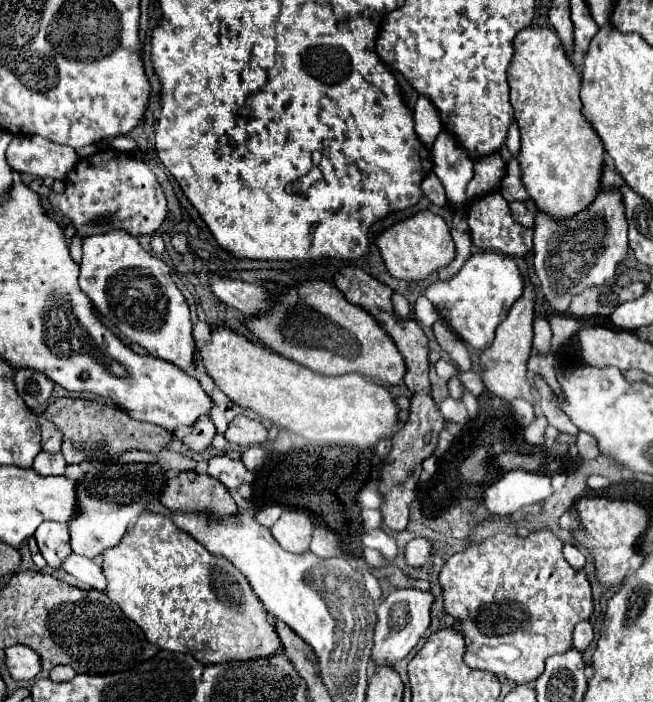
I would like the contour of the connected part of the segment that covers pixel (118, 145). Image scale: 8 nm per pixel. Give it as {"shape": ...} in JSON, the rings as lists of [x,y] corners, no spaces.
{"shape":[[[123,135],[123,137],[115,137],[115,139],[111,141],[111,147],[117,149],[117,151],[123,151],[123,153],[133,151],[135,145],[137,145],[137,143],[135,143],[131,137],[127,137],[127,135]]]}

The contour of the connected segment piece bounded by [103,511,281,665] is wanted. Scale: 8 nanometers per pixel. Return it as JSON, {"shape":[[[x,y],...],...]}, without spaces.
{"shape":[[[145,511],[137,523],[125,531],[119,545],[103,553],[103,575],[107,577],[105,595],[143,629],[149,643],[155,643],[165,651],[191,653],[201,663],[211,665],[267,657],[281,649],[281,641],[273,627],[275,619],[271,619],[271,615],[267,619],[267,611],[251,591],[247,577],[241,575],[241,571],[235,571],[221,555],[211,555],[203,545],[191,539],[187,531],[179,531],[165,515]]]}

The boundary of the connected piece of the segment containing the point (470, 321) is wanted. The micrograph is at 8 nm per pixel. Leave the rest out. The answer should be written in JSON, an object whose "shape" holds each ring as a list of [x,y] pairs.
{"shape":[[[475,253],[457,275],[447,281],[433,281],[423,295],[437,307],[443,319],[459,333],[459,337],[475,349],[491,345],[497,325],[507,317],[511,305],[521,297],[523,277],[513,257],[503,253]]]}

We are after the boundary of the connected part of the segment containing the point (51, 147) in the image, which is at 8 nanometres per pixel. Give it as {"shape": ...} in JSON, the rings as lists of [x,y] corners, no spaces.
{"shape":[[[39,135],[13,137],[7,147],[7,161],[19,173],[29,173],[35,177],[51,177],[65,181],[67,173],[79,163],[75,149],[51,143]]]}

